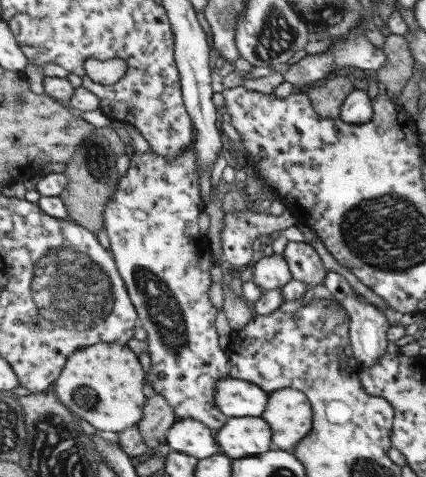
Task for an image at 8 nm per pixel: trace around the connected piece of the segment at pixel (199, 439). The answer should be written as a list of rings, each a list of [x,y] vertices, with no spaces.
[[[181,419],[167,433],[165,442],[170,449],[201,460],[222,453],[215,434],[198,419]]]

